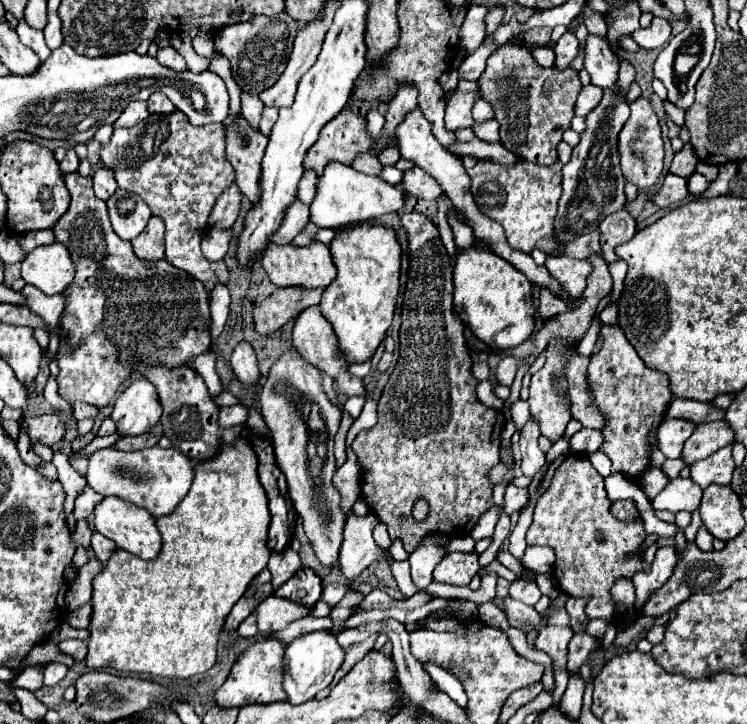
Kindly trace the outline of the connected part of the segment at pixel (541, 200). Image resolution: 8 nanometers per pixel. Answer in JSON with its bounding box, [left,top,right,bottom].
[468,159,600,259]

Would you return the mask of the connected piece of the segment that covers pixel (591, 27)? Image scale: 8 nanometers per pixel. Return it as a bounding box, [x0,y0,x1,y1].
[582,1,606,37]

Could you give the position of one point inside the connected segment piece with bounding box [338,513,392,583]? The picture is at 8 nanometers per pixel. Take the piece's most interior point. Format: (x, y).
(358, 550)

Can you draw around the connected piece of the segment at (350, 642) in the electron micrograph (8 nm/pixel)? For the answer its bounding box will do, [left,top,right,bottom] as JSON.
[332,623,382,685]

